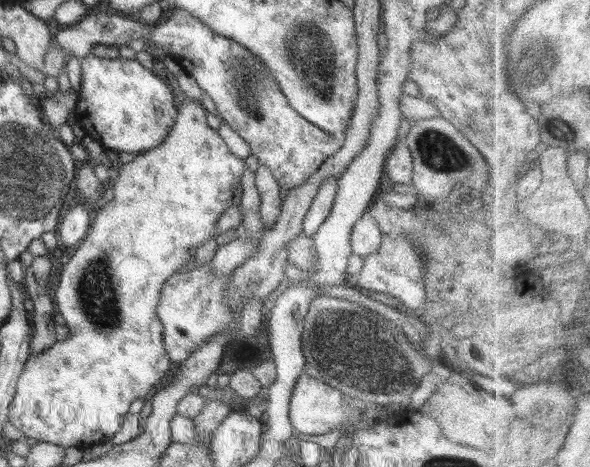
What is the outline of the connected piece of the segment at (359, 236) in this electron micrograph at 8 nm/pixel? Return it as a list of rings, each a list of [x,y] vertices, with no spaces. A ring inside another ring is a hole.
[[[366,212],[358,220],[350,234],[352,252],[363,258],[370,254],[376,254],[381,246],[382,236],[383,233],[379,225]]]

